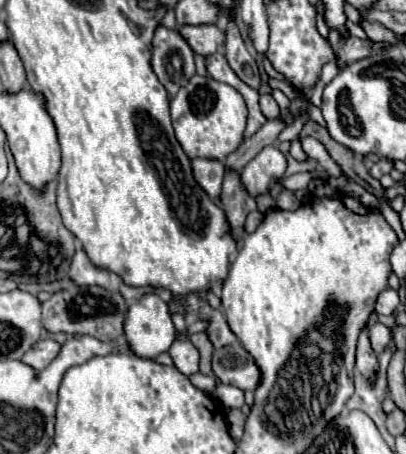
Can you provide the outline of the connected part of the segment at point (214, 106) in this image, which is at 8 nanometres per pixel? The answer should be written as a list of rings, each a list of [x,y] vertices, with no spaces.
[[[193,76],[187,86],[183,86],[171,100],[171,118],[175,136],[183,152],[193,158],[225,160],[243,142],[247,106],[241,94],[229,84],[217,82],[209,76]]]

